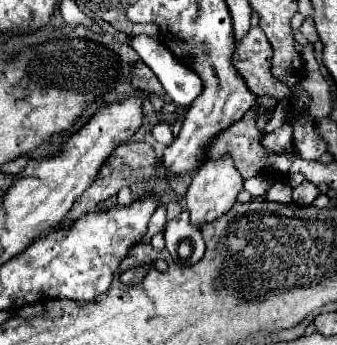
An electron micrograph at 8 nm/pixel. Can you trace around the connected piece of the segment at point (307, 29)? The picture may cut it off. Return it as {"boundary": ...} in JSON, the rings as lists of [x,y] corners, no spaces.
{"boundary":[[[306,18],[306,20],[304,20],[304,24],[300,26],[300,32],[302,32],[302,36],[304,36],[310,44],[314,44],[314,42],[318,40],[318,32],[316,32],[316,28],[314,28],[314,20],[312,20],[312,18]]]}

